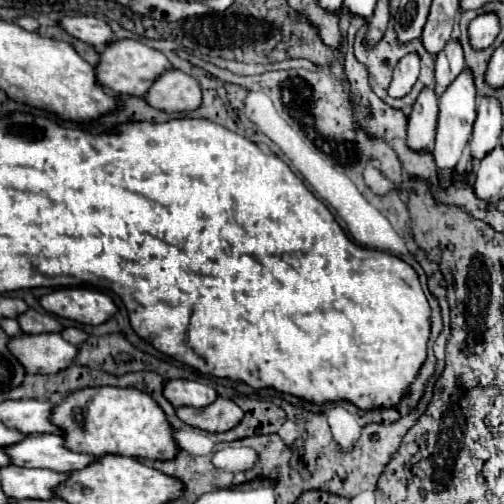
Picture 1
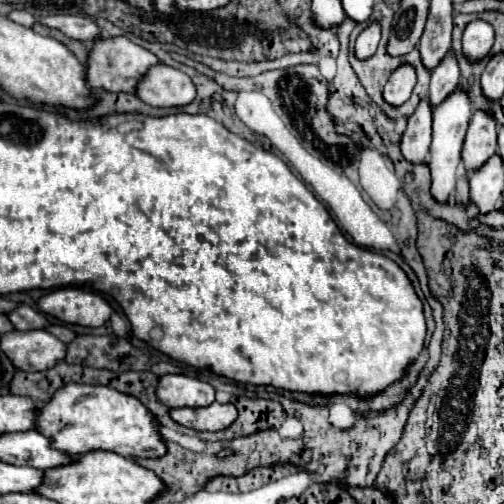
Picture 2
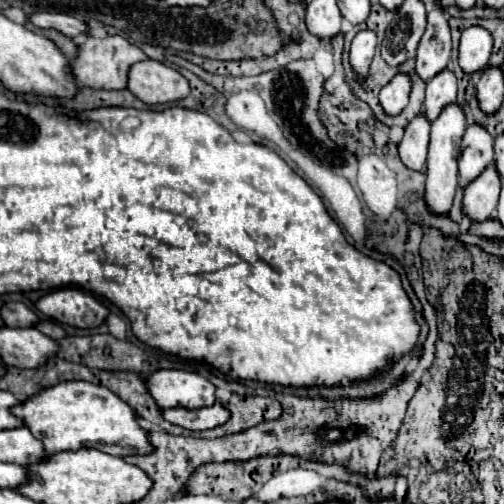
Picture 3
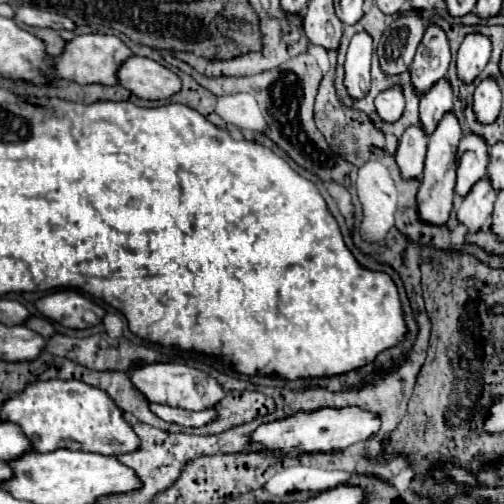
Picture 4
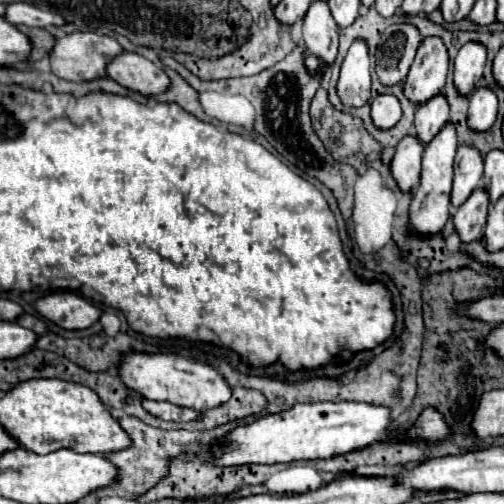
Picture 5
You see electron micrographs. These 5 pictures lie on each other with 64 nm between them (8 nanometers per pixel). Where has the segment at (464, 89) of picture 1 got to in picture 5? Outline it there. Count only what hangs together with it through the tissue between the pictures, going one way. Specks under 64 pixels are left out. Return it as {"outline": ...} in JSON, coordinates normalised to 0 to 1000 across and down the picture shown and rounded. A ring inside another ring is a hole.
{"outline":[[[885,242],[877,258],[845,286],[841,313],[837,313],[837,357],[833,369],[821,377],[821,393],[813,405],[813,448],[825,464],[849,468],[869,464],[893,433],[893,377],[897,377],[897,349],[901,349],[901,310],[909,294],[905,250]]]}

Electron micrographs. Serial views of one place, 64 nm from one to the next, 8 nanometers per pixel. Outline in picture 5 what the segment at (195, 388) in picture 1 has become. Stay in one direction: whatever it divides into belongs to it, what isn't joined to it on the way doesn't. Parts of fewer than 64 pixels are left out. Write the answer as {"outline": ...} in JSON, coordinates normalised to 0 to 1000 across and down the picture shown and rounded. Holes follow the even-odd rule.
{"outline":[[[258,698],[254,714],[246,714],[246,722],[238,722],[234,738],[238,738],[246,762],[254,762],[254,770],[270,774],[290,794],[329,794],[349,806],[385,810],[393,817],[429,810],[460,786],[460,770],[421,726],[397,722],[397,718],[365,710],[365,706],[349,706],[349,702]]]}

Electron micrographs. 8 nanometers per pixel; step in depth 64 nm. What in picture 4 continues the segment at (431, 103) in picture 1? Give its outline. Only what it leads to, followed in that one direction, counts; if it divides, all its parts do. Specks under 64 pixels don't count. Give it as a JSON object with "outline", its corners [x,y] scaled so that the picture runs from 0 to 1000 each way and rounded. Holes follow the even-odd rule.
{"outline":[[[837,246],[806,254],[806,262],[794,274],[790,298],[786,298],[786,321],[802,353],[833,357],[841,313],[845,313],[845,286],[849,286],[849,266],[841,262]]]}

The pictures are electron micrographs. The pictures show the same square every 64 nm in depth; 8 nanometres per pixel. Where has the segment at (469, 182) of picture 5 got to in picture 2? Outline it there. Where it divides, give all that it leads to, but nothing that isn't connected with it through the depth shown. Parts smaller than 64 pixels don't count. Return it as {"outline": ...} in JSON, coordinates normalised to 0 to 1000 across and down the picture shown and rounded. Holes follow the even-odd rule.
{"outline":[[[940,218],[937,246],[929,250],[929,266],[917,294],[917,313],[933,345],[944,333],[952,333],[952,325],[960,325],[976,306],[984,306],[988,298],[984,258],[988,258],[988,242],[980,238],[976,222]]]}

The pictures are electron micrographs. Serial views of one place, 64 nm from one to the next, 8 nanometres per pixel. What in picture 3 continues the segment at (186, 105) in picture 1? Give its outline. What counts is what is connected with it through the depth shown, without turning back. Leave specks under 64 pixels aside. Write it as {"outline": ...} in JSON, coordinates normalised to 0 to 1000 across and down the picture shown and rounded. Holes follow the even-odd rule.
{"outline":[[[310,119],[266,127],[254,155],[254,179],[290,206],[349,202],[377,187],[373,159],[353,139]]]}

